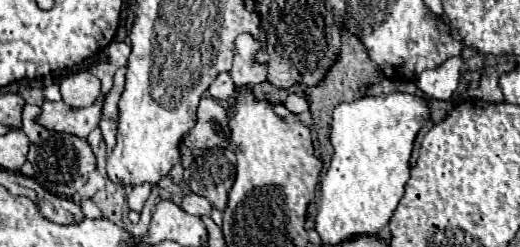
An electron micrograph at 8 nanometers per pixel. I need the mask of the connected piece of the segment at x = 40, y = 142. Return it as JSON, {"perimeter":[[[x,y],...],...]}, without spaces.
{"perimeter":[[[25,104],[23,108],[23,132],[27,134],[31,146],[27,160],[35,166],[35,180],[49,190],[51,194],[57,194],[61,198],[71,198],[75,192],[79,192],[85,182],[89,172],[95,170],[95,156],[87,140],[81,140],[73,134],[59,134],[53,130],[47,130],[39,124],[35,124],[35,116],[39,114],[39,106]]]}

